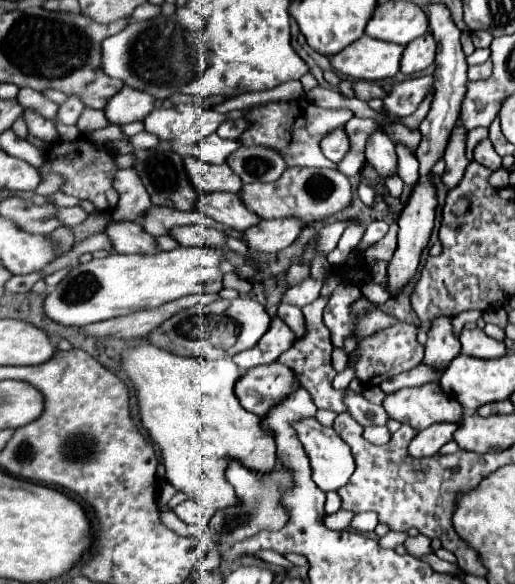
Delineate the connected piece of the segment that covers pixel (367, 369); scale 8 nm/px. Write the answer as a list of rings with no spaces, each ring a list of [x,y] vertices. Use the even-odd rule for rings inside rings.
[[[397,322],[395,326],[381,330],[371,338],[365,338],[353,356],[353,366],[357,370],[357,378],[361,380],[361,384],[379,386],[383,380],[415,368],[421,360],[423,360],[423,346],[417,342],[417,328],[405,322]]]

